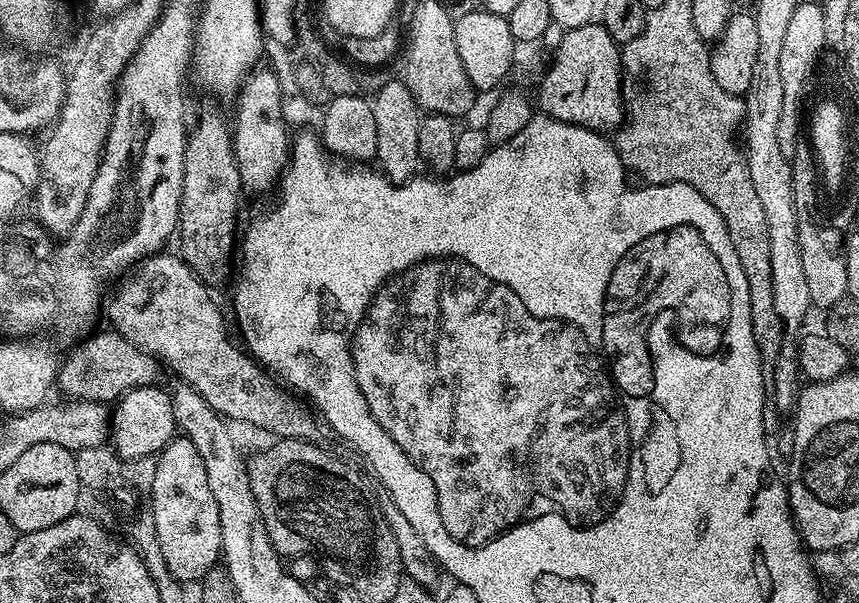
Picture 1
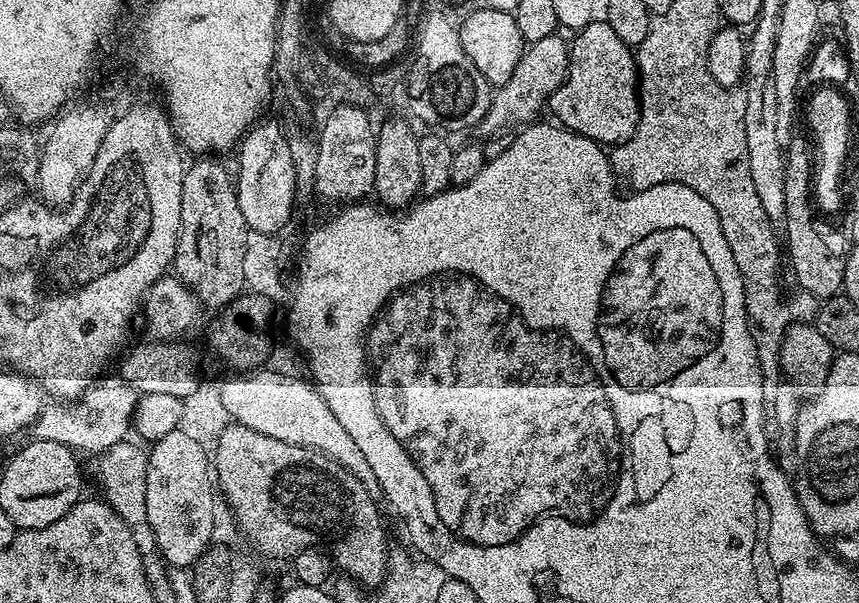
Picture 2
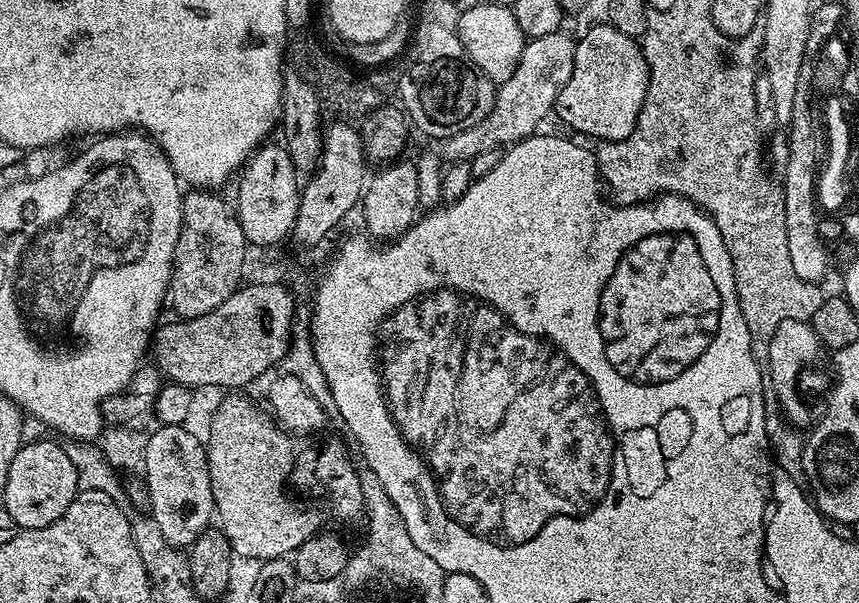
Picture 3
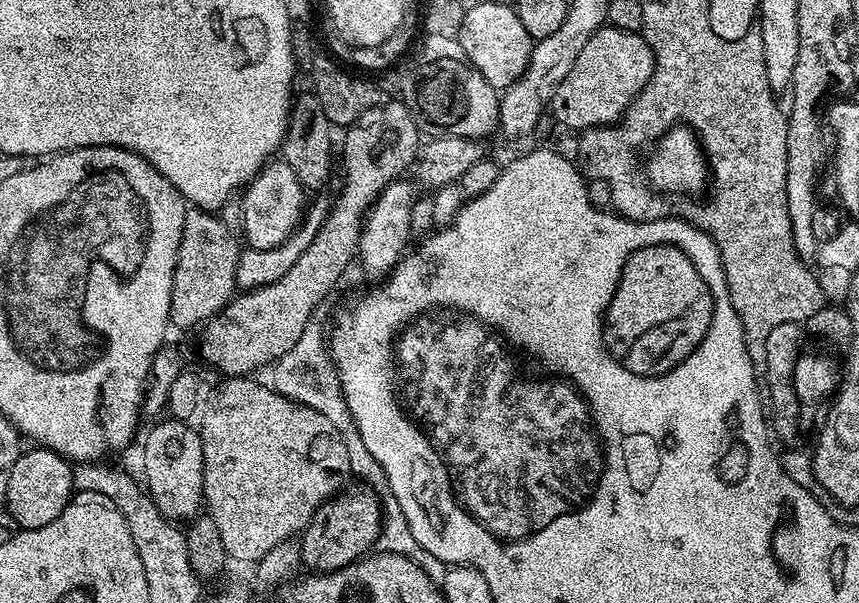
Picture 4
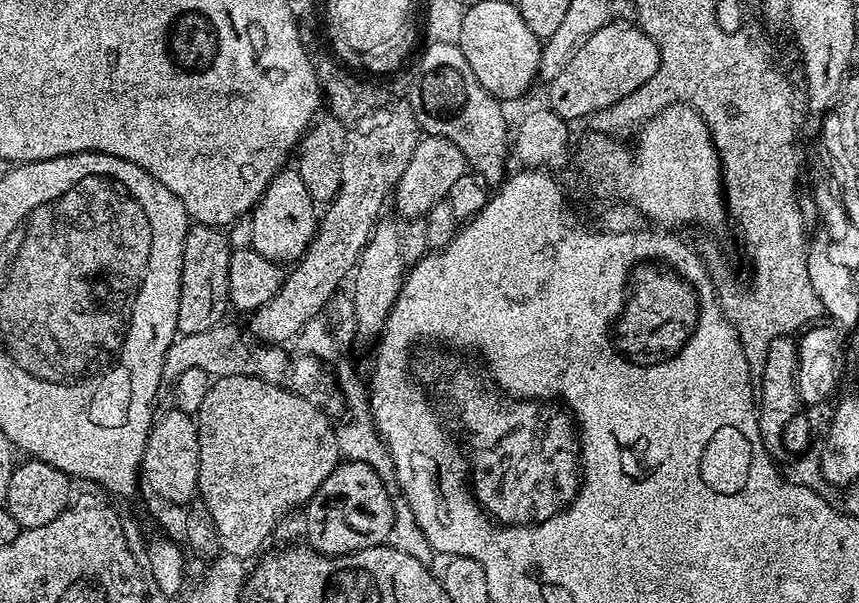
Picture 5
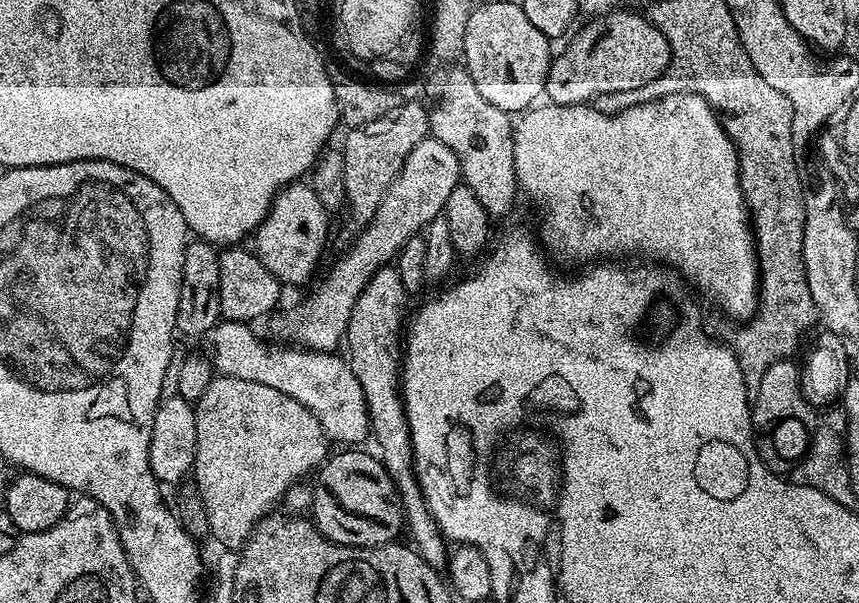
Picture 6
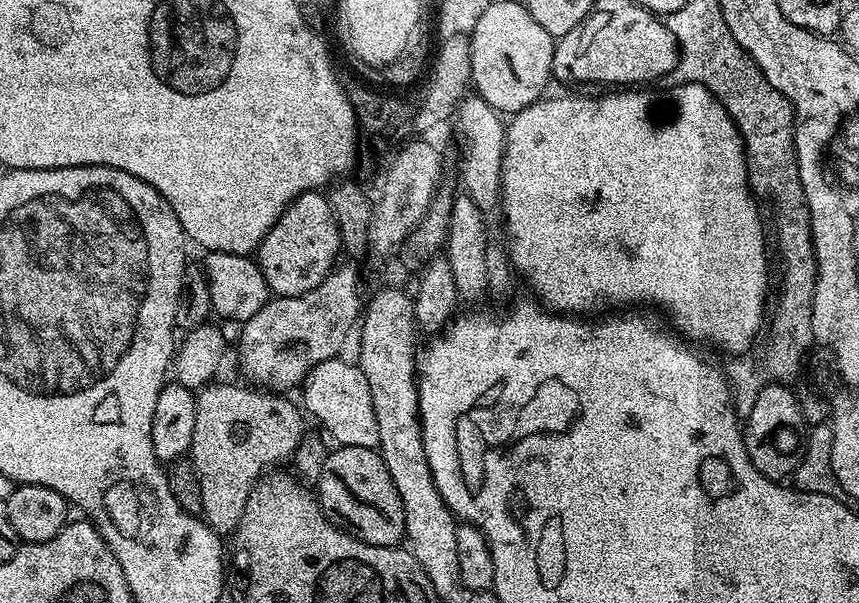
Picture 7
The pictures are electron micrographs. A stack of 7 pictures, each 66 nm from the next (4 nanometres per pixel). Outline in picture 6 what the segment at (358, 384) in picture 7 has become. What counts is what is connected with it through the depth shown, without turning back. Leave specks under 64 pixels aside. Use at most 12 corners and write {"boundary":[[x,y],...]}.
{"boundary":[[243,320],[206,334],[219,375],[290,394],[329,441],[369,439],[343,355],[271,348]]}

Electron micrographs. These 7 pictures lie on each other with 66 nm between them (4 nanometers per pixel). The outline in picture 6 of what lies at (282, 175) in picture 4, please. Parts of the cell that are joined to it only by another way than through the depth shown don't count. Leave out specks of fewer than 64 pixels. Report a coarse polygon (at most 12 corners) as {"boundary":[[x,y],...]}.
{"boundary":[[311,183],[287,184],[254,233],[281,285],[304,284],[330,212]]}

